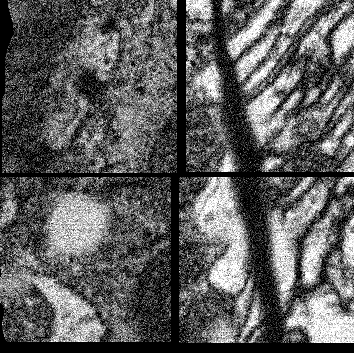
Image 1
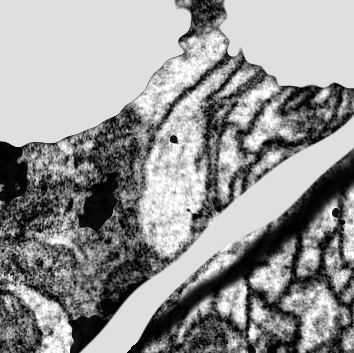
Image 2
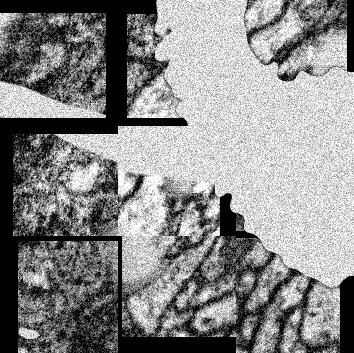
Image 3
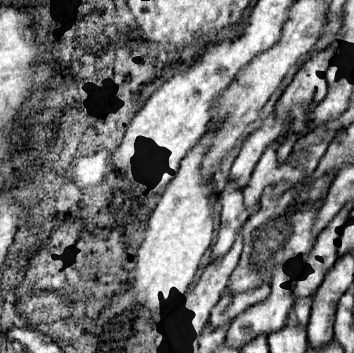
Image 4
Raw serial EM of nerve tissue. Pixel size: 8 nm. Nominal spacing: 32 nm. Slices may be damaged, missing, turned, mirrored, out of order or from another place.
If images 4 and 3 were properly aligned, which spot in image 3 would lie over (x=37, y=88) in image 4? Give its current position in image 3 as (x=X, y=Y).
(x=26, y=51)

